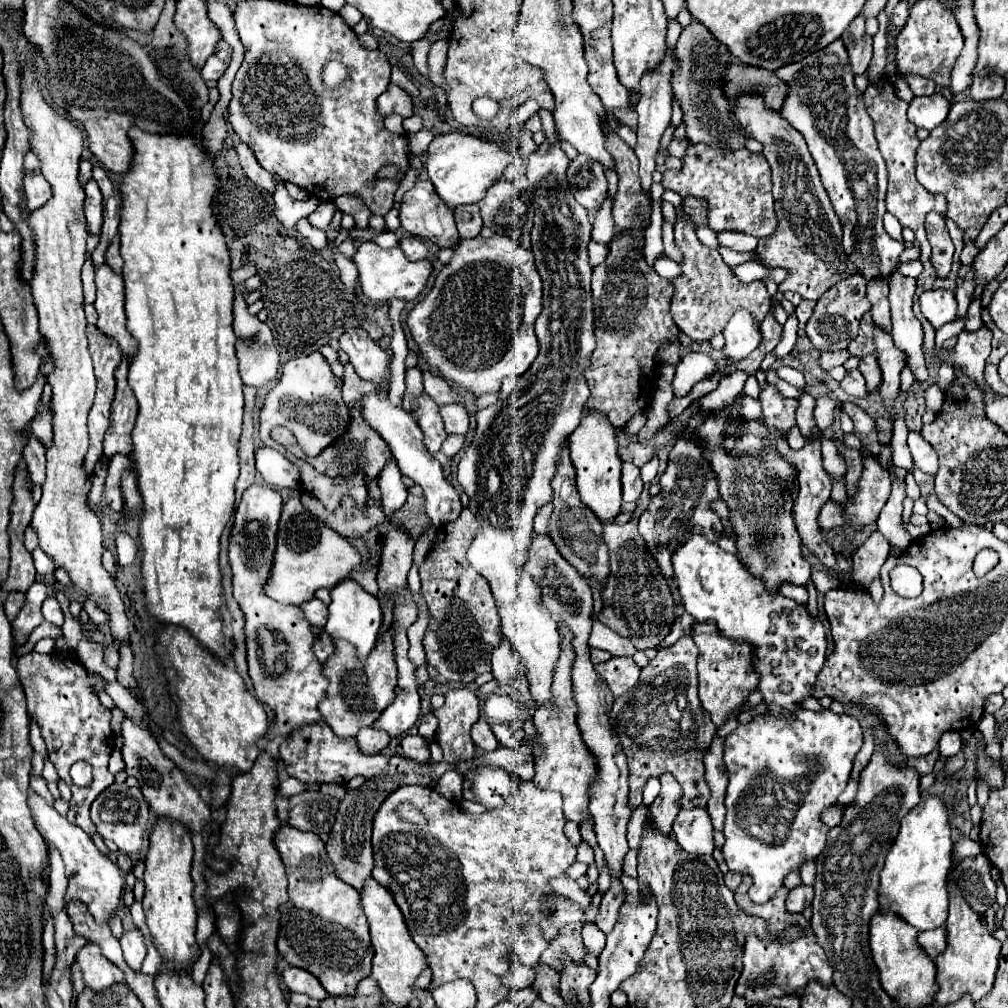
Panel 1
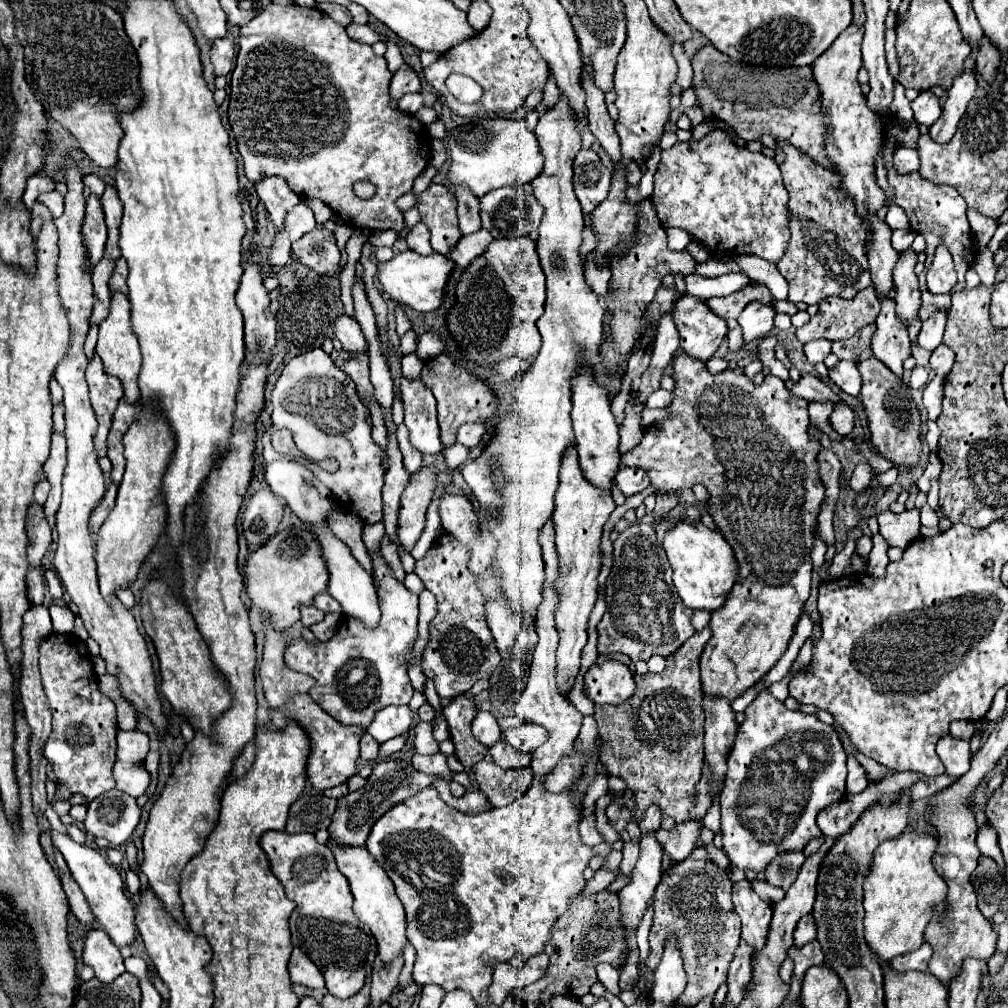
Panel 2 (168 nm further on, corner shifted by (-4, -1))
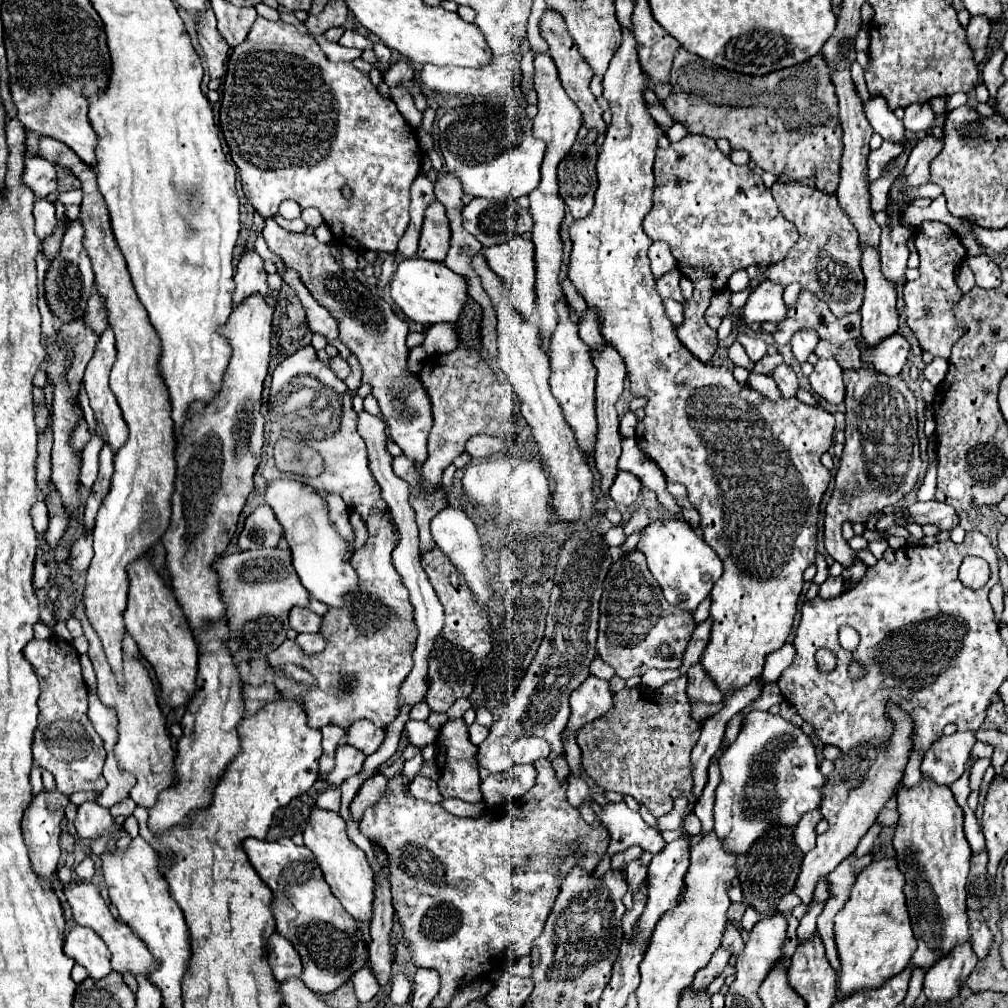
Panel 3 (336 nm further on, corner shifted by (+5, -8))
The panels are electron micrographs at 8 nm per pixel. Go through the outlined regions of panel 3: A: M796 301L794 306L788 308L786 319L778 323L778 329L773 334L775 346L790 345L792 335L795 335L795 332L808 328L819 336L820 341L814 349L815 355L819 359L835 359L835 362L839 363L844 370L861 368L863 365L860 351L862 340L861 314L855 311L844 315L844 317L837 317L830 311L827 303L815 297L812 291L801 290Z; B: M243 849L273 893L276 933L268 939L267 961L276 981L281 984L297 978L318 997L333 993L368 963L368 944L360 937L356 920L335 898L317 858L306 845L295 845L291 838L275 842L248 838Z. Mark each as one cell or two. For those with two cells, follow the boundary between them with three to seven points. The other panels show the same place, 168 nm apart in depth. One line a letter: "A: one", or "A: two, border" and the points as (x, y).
A: two, border (820, 340), (823, 339), (833, 343), (849, 341), (851, 339), (858, 339), (860, 341)
B: two, border (276, 933), (278, 932), (282, 935), (298, 954), (302, 964), (300, 978)

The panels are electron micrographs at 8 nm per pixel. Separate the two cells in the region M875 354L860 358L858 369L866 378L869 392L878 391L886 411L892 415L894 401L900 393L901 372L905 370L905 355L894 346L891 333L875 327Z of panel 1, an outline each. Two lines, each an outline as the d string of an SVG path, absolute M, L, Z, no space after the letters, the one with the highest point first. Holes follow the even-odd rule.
M875 327L875 357L881 372L880 386L877 388L886 411L892 415L894 401L900 393L901 372L905 370L905 355L894 346L891 333Z
M875 354L864 355L860 358L858 369L866 378L869 392L877 390L881 382L881 372Z

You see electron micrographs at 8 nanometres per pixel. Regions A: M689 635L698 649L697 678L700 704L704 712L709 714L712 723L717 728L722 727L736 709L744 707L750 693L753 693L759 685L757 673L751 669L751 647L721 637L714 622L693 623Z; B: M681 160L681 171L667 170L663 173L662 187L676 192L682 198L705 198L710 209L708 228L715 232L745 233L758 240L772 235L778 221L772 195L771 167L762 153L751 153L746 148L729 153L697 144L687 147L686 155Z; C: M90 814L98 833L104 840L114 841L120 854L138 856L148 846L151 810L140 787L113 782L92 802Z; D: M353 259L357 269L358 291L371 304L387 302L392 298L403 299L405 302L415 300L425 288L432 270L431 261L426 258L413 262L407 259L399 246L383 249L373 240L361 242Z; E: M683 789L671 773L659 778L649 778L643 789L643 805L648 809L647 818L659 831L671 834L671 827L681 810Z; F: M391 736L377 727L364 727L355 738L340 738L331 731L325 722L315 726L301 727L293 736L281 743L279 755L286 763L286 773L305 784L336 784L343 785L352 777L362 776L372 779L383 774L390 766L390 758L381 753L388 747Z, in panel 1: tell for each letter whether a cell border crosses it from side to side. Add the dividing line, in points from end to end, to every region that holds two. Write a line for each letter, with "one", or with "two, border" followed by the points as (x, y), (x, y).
A: one
B: one
C: one
D: one
E: two, border (659, 778), (660, 787), (658, 794), (646, 806)
F: two, border (355, 738), (357, 746), (366, 754), (380, 753)

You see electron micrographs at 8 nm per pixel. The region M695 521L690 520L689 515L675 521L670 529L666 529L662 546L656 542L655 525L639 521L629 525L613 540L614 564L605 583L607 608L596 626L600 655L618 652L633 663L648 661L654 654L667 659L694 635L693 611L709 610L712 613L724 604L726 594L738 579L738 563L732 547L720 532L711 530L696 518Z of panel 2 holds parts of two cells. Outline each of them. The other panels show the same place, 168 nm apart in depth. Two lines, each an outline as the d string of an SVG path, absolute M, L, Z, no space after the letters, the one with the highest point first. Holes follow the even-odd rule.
M689 515L675 521L670 529L666 529L661 548L664 549L665 556L671 564L672 580L676 587L676 593L677 596L680 596L684 605L692 611L709 610L712 613L717 608L721 608L726 601L726 594L730 592L730 589L736 583L738 563L734 557L732 547L720 532L711 530L696 518L695 521L690 520Z
M639 522L629 525L620 533L614 544L613 567L605 583L606 612L598 622L597 648L600 655L620 653L632 660L648 661L654 654L660 654L664 658L675 655L682 644L694 635L695 629L692 622L693 611L687 608L680 596L677 596L676 587L672 580L672 568L665 556L664 549L656 542L655 525Z

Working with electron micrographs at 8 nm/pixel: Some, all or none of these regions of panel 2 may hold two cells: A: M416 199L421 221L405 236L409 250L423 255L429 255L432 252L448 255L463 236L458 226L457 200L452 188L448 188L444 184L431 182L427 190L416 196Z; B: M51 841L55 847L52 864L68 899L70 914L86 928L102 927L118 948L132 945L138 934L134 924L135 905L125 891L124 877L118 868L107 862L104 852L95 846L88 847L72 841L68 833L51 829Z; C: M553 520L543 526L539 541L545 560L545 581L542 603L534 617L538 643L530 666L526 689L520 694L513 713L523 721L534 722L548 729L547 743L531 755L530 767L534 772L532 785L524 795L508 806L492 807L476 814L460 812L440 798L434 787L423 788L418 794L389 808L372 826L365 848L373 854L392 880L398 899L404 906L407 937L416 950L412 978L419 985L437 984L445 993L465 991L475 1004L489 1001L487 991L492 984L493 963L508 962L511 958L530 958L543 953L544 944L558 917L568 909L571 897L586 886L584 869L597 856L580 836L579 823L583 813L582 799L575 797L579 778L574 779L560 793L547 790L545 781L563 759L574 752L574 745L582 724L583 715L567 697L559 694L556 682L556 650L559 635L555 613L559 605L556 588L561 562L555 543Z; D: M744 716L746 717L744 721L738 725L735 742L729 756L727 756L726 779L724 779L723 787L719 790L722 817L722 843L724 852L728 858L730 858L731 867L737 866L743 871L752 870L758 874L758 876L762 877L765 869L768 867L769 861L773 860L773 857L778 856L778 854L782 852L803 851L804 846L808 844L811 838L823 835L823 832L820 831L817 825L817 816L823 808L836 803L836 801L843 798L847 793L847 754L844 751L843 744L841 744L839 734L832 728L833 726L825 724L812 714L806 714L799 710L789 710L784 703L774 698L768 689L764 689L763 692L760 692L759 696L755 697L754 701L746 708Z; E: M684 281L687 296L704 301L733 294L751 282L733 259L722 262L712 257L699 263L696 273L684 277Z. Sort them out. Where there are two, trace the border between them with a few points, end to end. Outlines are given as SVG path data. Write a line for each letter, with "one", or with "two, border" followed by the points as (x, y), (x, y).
A: two, border (421, 220), (429, 231), (429, 241), (434, 251)
B: two, border (55, 849), (61, 854), (71, 878), (83, 893), (89, 910), (97, 924)
C: one
D: one
E: two, border (696, 273), (707, 276), (731, 272), (741, 273)

